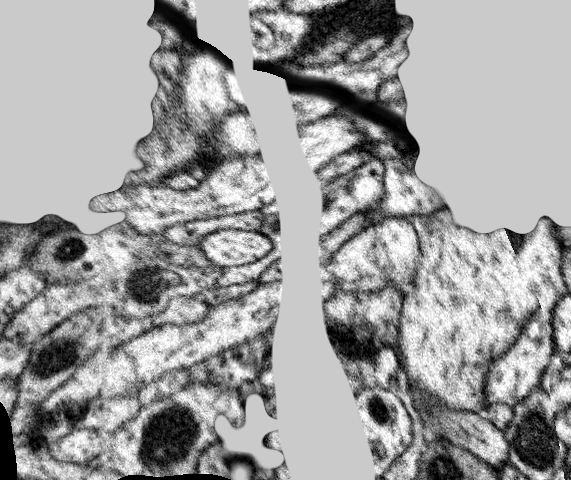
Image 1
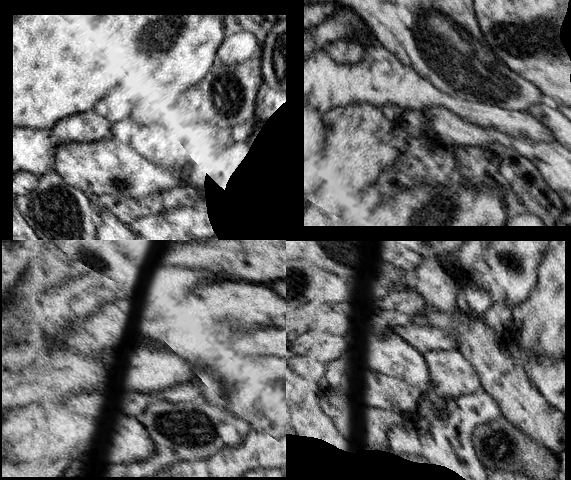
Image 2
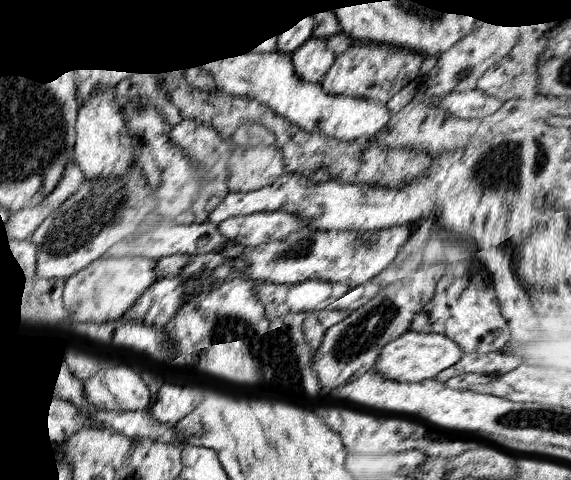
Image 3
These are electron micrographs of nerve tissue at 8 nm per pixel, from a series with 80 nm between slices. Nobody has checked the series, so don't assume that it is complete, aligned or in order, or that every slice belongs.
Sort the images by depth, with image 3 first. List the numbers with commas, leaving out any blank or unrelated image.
3, 1, 2

